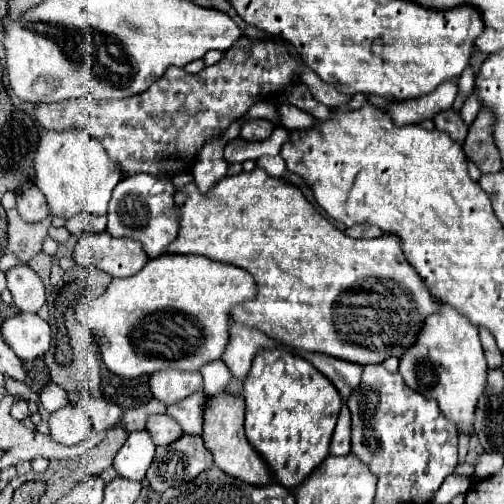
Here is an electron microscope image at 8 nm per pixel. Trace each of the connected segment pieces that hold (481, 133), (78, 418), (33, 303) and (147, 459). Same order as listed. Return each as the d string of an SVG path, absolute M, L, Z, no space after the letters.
M479 110L475 122L469 128L469 134L465 138L465 154L467 158L483 172L493 174L501 170L499 152L495 152L495 144L491 144L491 128L493 128L493 116L487 110Z
M67 404L49 416L49 434L59 444L79 444L91 430L91 420L77 404Z
M15 264L5 272L5 278L13 304L21 312L37 312L45 304L45 286L27 264Z
M147 430L131 432L113 458L113 468L117 476L127 480L143 480L147 468L151 466L153 452L155 444L151 436L147 436Z

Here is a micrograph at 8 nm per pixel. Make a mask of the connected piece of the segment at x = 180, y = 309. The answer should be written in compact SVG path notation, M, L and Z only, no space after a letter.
M163 254L159 258L151 258L143 270L131 278L113 278L101 296L81 298L75 316L85 328L91 330L107 368L117 376L137 378L143 374L153 374L161 368L201 370L201 366L207 362L221 358L229 336L229 310L255 294L257 288L251 274L243 272L241 268L203 256Z

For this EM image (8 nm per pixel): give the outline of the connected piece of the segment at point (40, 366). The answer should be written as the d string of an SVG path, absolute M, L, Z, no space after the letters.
M39 358L35 362L23 362L23 368L27 370L27 386L33 392L39 392L47 382L51 382L43 358Z

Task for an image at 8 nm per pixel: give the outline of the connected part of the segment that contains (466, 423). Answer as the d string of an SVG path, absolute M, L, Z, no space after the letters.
M437 300L439 310L423 320L423 328L417 334L415 344L399 360L399 374L405 384L423 396L435 398L439 410L457 426L473 432L475 400L483 394L483 384L487 378L487 362L479 342L477 328L455 308Z

